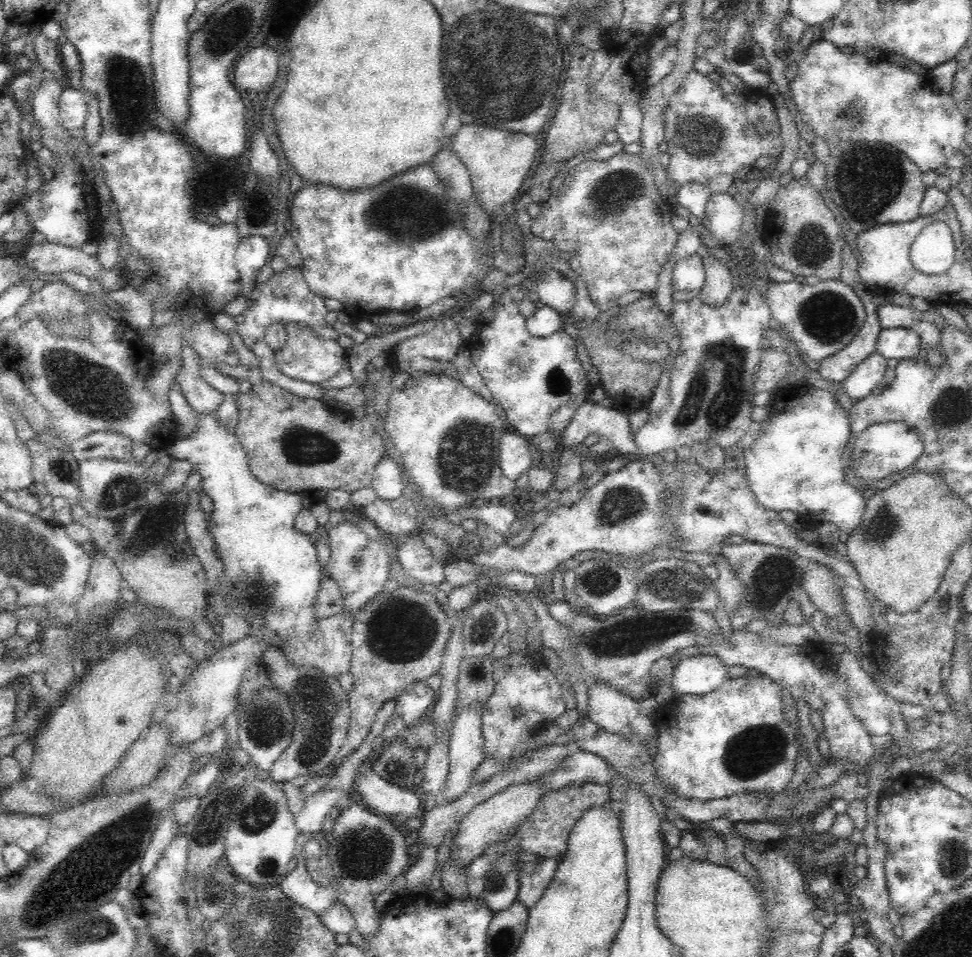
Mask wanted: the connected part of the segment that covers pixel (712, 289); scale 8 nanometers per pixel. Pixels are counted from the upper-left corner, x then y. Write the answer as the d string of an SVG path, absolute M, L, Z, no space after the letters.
M712 249L704 256L705 284L700 291L699 298L710 306L719 306L733 294L734 278L726 264L714 257Z

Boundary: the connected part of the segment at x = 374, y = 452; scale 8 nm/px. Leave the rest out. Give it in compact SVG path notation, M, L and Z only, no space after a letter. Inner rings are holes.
M264 379L252 385L252 389L248 392L239 392L235 396L235 401L238 405L239 421L233 431L233 434L237 437L237 440L245 450L247 463L249 464L250 470L252 471L252 474L260 480L260 482L267 485L272 485L278 492L288 491L291 493L296 493L302 497L309 498L315 504L316 502L323 502L324 494L335 488L341 488L351 493L359 488L370 487L371 482L373 481L373 474L374 470L376 470L376 466L380 464L380 460L383 460L388 456L388 451L390 448L389 443L385 441L383 434L380 434L379 427L376 426L374 419L365 414L363 416L354 415L337 405L331 406L326 400L316 400L315 398L302 398L300 396L296 396L289 390L284 390L284 388L278 386L277 384L272 384Z

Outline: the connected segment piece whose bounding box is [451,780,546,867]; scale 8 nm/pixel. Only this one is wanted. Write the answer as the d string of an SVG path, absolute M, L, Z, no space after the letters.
M542 780L532 782L522 782L522 784L512 784L488 798L484 802L477 804L462 820L456 824L456 833L451 846L451 856L459 866L468 866L474 862L488 845L495 840L502 839L506 835L512 834L524 818L531 814L533 808L540 802L540 798L546 792Z

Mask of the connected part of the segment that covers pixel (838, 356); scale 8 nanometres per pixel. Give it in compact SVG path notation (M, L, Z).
M878 311L867 314L864 324L854 335L852 342L816 366L822 378L832 384L841 383L860 362L875 351L875 344L882 329Z

